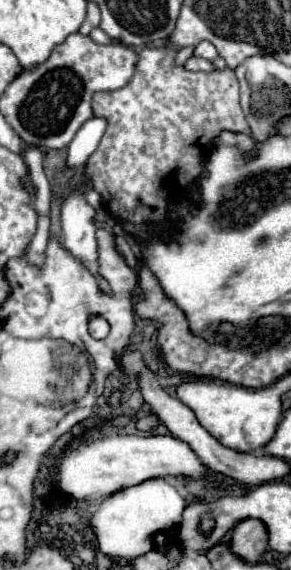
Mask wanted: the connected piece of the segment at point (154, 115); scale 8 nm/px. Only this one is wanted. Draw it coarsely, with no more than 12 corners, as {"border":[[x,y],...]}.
{"border":[[144,47],[92,97],[86,179],[116,219],[166,221],[210,139],[250,133],[232,69]]}

